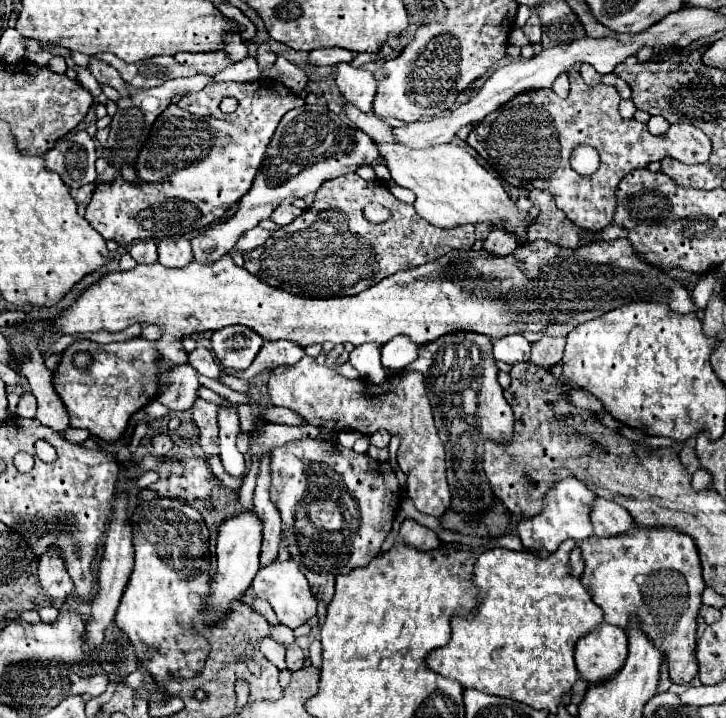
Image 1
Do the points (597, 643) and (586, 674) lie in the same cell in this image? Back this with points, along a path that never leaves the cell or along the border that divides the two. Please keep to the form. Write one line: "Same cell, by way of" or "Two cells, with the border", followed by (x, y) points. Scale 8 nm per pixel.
Same cell, by way of (585, 663)

